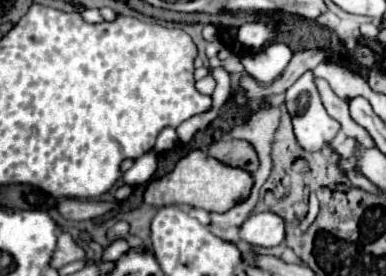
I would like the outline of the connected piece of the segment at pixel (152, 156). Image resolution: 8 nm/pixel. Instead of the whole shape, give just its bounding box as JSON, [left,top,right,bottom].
[124,151,158,185]

